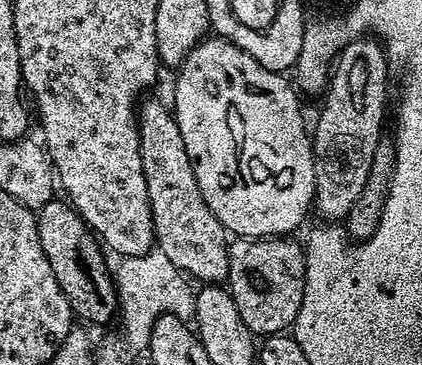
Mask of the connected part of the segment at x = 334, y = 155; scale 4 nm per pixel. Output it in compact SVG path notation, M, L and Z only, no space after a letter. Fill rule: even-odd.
M373 37L350 42L335 61L324 94L324 106L312 130L314 148L313 207L325 221L340 222L367 184L372 159L382 144L380 136L388 98L390 61L385 47Z

